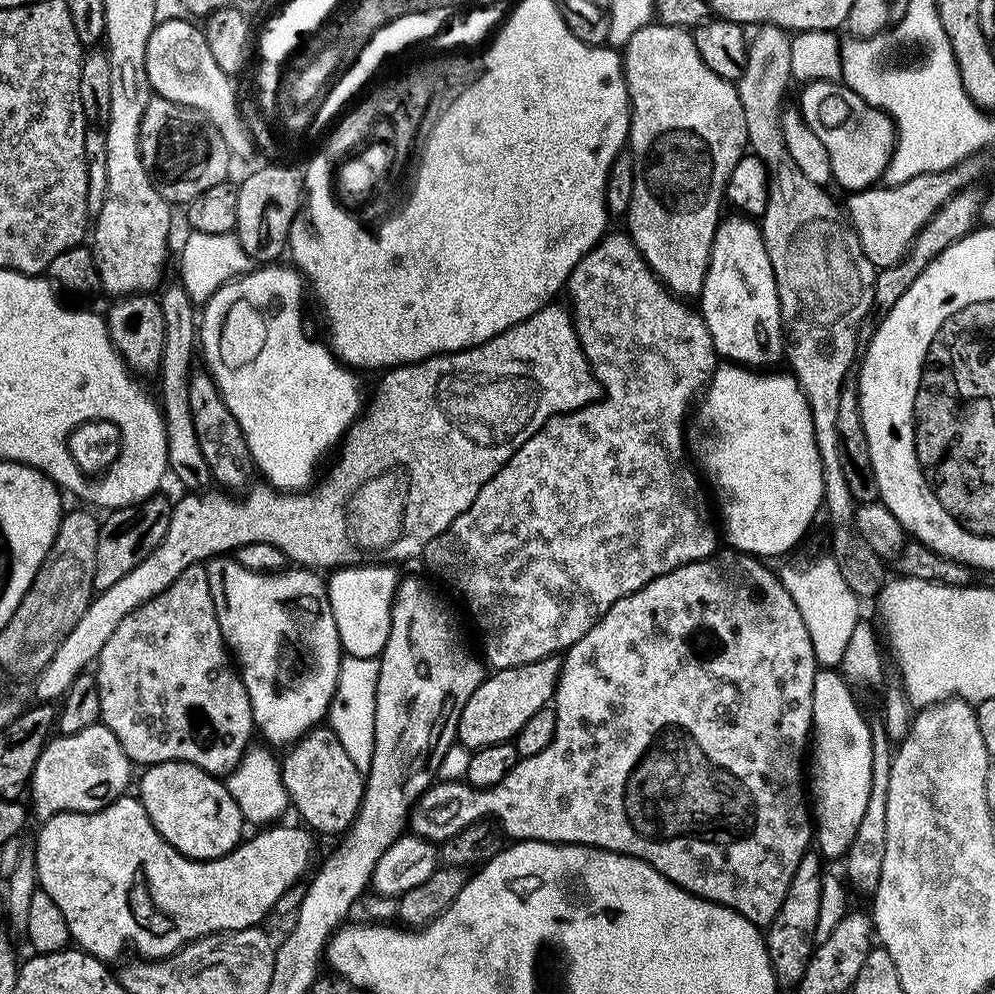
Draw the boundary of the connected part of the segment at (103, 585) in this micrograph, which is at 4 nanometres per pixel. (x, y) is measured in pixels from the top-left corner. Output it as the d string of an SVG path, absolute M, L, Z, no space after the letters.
M149 495L148 499L137 504L128 504L125 508L113 508L105 515L108 517L100 520L98 550L92 575L92 586L97 593L110 590L114 582L126 578L126 574L130 574L130 570L141 564L154 550L154 546L162 542L166 526L170 526L173 501L160 495Z

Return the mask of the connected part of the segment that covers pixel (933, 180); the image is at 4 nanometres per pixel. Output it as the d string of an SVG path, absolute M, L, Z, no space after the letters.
M968 162L957 164L944 172L918 174L894 186L873 186L847 197L846 215L858 234L866 258L877 270L894 266L912 246L912 239L930 222L930 218L955 192L971 185L972 168Z

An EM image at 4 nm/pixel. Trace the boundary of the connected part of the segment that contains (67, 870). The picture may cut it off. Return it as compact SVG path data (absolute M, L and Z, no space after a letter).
M125 794L110 802L105 808L99 808L96 812L63 812L54 814L49 820L43 821L39 825L40 833L36 836L34 851L36 853L36 879L39 891L50 894L54 902L58 905L58 910L62 910L62 918L66 918L66 926L72 935L71 943L81 952L86 952L90 956L105 962L113 962L124 952L124 947L136 947L135 955L146 960L163 960L165 956L172 956L179 948L189 944L192 940L201 940L203 936L213 936L216 932L233 932L243 928L255 928L261 923L260 919L264 915L271 913L275 903L282 894L295 884L301 883L304 871L309 871L308 863L312 860L312 839L313 833L307 827L300 828L274 828L278 826L268 826L257 836L249 835L233 852L228 852L217 860L190 860L183 856L158 830L154 830L154 822L150 822L150 814L142 806L142 802L135 795Z

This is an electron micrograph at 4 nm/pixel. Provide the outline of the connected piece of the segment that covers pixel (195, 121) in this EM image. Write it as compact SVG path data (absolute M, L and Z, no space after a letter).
M153 98L148 101L140 127L140 153L150 182L173 206L187 205L189 200L198 198L198 194L210 190L210 186L218 186L229 179L230 153L222 134L211 120L193 108L183 108L169 100Z

